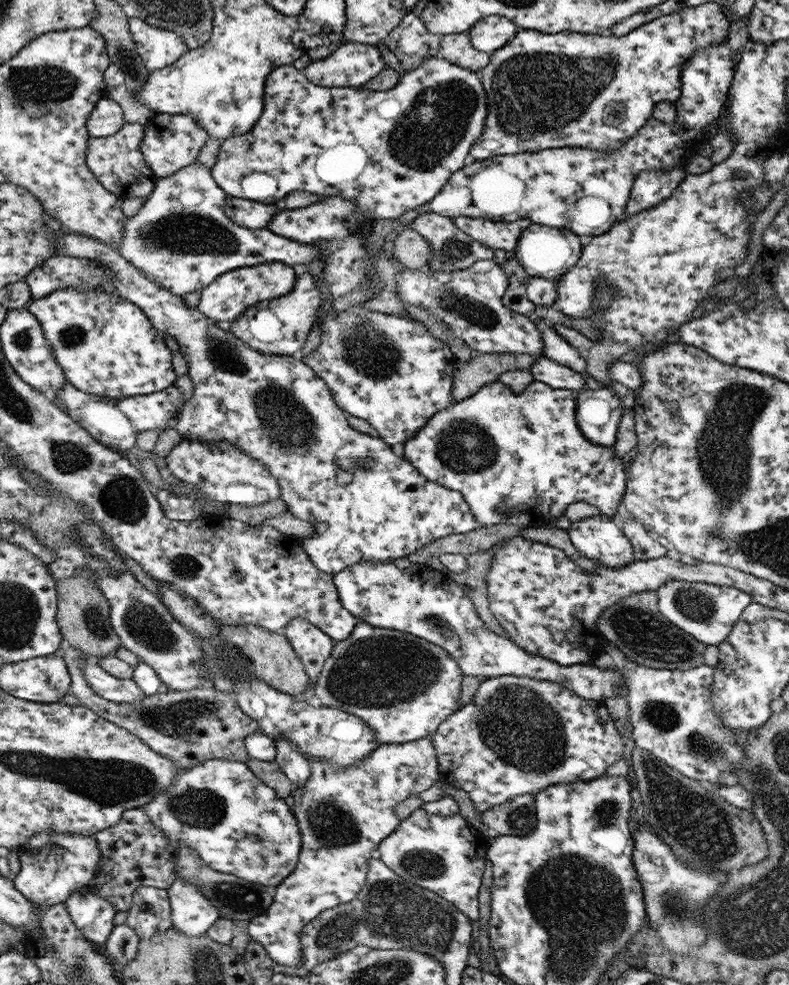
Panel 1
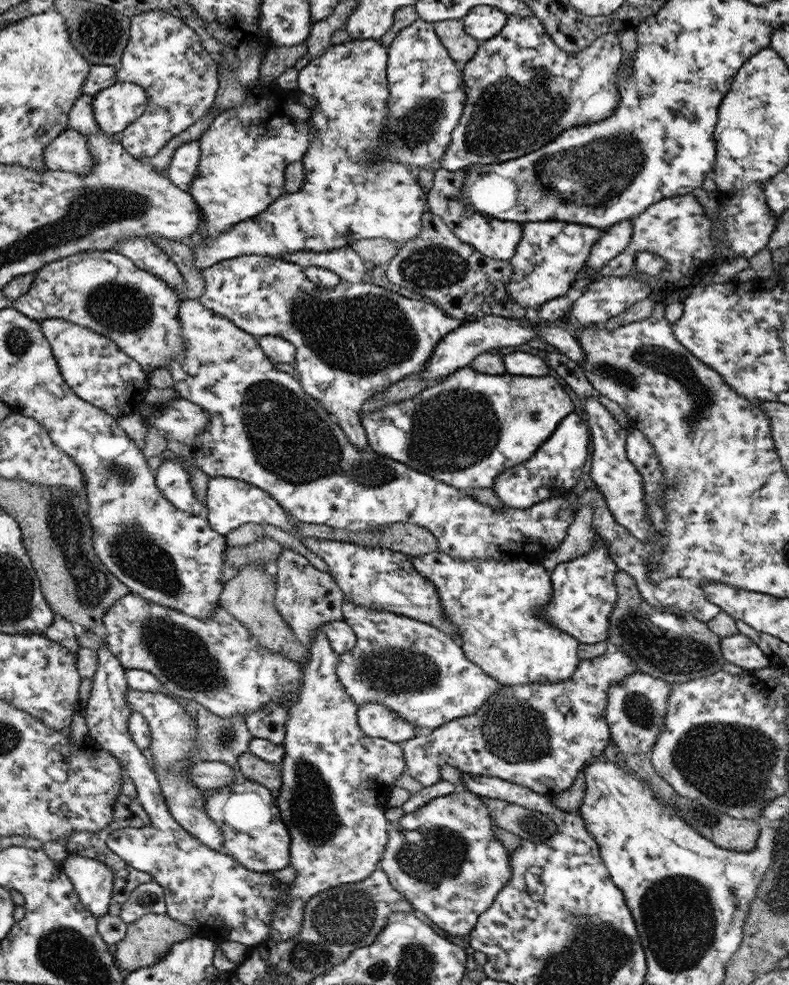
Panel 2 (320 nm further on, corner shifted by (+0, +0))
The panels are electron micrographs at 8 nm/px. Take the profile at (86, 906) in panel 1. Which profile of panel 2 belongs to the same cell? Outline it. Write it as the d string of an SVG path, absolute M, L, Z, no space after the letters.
M69 854L63 868L81 903L96 916L104 916L114 902L115 872L104 861Z

